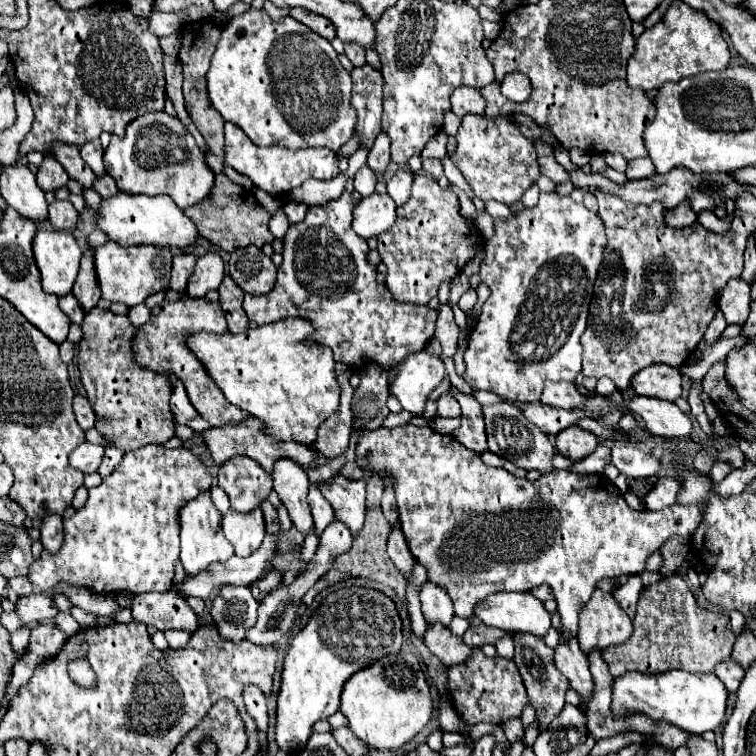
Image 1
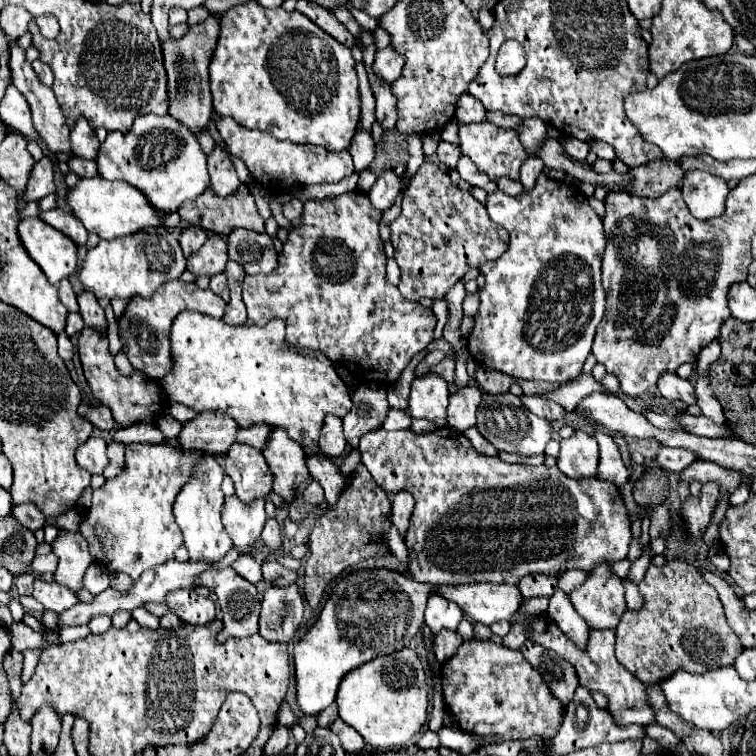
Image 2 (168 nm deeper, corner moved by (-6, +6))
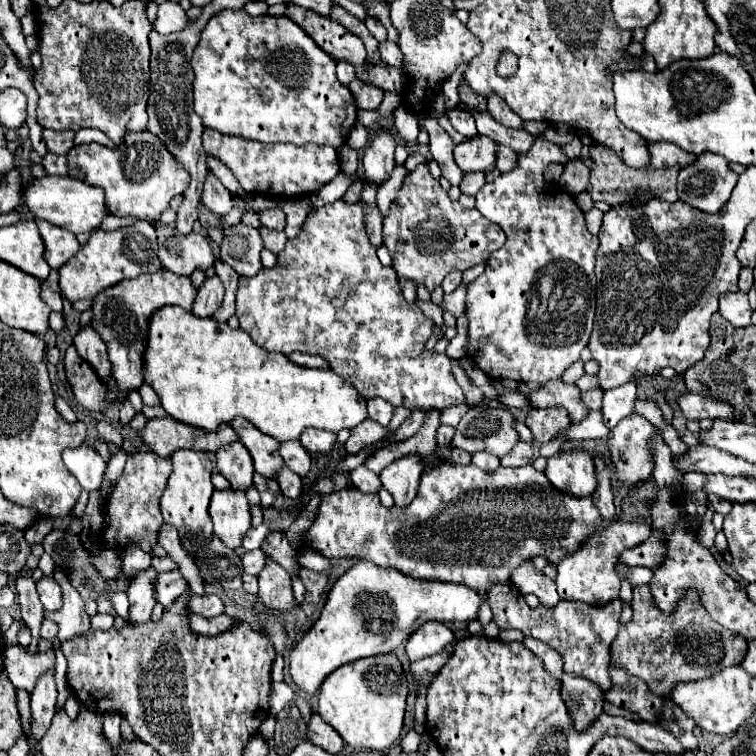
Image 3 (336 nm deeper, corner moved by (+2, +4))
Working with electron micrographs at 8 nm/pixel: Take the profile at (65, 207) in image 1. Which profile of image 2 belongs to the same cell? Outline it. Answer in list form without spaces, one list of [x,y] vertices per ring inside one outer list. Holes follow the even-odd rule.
[[[54,208],[54,210],[42,212],[40,218],[42,218],[46,224],[50,224],[52,228],[56,228],[56,230],[60,230],[62,234],[66,234],[68,238],[72,238],[72,242],[74,242],[76,246],[84,246],[84,244],[86,244],[88,232],[86,232],[86,228],[80,224],[80,220],[76,220],[74,214]]]

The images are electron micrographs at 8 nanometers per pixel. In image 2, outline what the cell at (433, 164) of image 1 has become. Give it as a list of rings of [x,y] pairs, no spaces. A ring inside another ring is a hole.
[[[442,140],[436,154],[438,154],[440,162],[444,162],[444,164],[452,170],[452,168],[456,168],[456,164],[458,164],[460,148],[458,148],[458,144],[450,144],[450,142],[444,142],[444,140]]]

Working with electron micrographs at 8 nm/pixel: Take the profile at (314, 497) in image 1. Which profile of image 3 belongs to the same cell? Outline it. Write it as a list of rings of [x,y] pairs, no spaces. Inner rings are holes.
[[[288,468],[280,470],[280,474],[278,474],[278,484],[280,484],[282,494],[288,496],[288,498],[298,498],[298,496],[302,494],[302,490],[304,490],[302,478],[300,478],[296,472],[288,470]]]

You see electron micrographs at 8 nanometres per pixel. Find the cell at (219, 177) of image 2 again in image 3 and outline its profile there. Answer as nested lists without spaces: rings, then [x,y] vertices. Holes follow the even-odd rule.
[[[208,172],[204,182],[204,194],[202,194],[204,206],[208,206],[208,210],[212,210],[214,214],[224,216],[232,208],[232,198],[234,194],[212,172]]]

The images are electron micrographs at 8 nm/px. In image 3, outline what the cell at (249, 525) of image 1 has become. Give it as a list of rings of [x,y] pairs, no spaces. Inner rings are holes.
[[[216,490],[212,494],[210,502],[210,518],[214,522],[214,534],[228,546],[228,548],[238,548],[242,546],[242,538],[250,528],[250,504],[244,492],[234,492],[234,490]]]

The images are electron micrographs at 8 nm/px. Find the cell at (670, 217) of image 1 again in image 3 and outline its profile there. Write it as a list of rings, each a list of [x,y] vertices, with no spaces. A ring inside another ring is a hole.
[[[702,154],[698,156],[696,166],[688,166],[688,170],[680,170],[678,198],[696,210],[702,210],[706,214],[716,214],[728,202],[732,188],[736,186],[736,180],[738,180],[738,174],[734,174],[728,168],[728,162],[724,162],[724,158],[716,158],[714,154]]]

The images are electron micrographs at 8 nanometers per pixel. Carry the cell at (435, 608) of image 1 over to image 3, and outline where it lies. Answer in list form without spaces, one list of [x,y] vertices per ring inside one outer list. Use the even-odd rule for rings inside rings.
[[[424,622],[408,640],[406,644],[406,654],[410,660],[420,660],[424,656],[438,654],[448,642],[454,640],[452,630],[444,622]]]

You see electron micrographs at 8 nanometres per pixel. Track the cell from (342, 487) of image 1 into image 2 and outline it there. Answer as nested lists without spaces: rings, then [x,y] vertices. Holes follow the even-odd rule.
[[[312,454],[306,458],[310,476],[324,488],[324,496],[330,506],[334,506],[346,486],[346,478],[338,472],[338,466],[324,454]]]

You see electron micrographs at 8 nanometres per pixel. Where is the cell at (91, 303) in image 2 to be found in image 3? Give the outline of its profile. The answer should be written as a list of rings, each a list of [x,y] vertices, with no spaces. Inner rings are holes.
[[[88,324],[82,326],[78,330],[78,334],[74,336],[74,346],[80,352],[80,356],[100,374],[100,378],[106,382],[108,374],[110,374],[110,362],[106,356],[106,346],[102,342],[102,338],[96,334],[96,330]]]

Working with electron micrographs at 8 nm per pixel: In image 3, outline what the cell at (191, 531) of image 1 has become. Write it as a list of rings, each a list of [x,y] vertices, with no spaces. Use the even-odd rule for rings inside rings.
[[[178,450],[176,454],[172,454],[170,460],[172,460],[174,468],[172,468],[168,486],[162,494],[160,510],[162,510],[164,522],[172,524],[180,532],[182,548],[190,554],[190,552],[196,552],[196,542],[198,540],[210,542],[212,536],[214,536],[212,520],[210,520],[210,514],[208,514],[208,504],[210,504],[210,498],[212,498],[212,492],[214,492],[214,486],[212,486],[212,480],[210,480],[212,460],[206,452],[200,452],[200,450]]]

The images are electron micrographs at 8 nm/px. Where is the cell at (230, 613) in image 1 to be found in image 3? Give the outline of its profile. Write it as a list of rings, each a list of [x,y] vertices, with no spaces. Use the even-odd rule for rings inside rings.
[[[178,570],[172,572],[160,572],[158,580],[156,580],[156,600],[168,608],[174,604],[176,598],[180,598],[188,588],[188,582],[184,580],[184,576]]]

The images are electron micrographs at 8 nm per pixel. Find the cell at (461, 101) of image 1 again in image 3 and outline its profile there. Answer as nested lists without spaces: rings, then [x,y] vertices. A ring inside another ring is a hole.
[[[456,108],[456,110],[450,110],[450,112],[448,112],[448,118],[450,118],[452,126],[454,126],[460,134],[464,134],[464,136],[468,136],[468,138],[472,138],[472,136],[478,134],[476,122],[474,122],[474,116],[472,116],[472,114]]]

